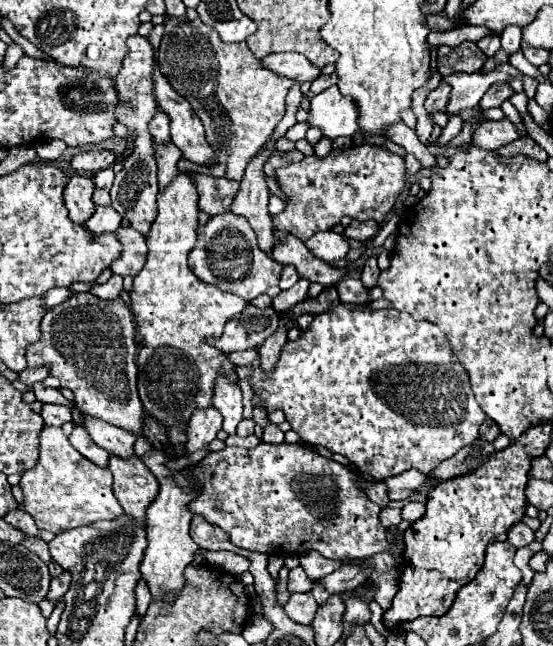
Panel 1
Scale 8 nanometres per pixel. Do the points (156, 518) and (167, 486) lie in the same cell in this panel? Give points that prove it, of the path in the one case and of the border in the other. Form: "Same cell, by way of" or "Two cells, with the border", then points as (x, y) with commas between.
Same cell, by way of (161, 504)

